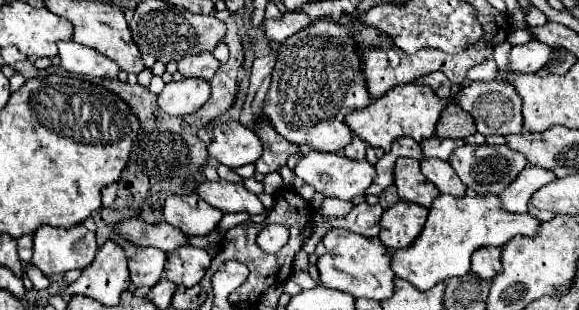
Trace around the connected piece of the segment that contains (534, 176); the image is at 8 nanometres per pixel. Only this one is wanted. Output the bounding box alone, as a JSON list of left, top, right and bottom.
[498,167,556,213]

